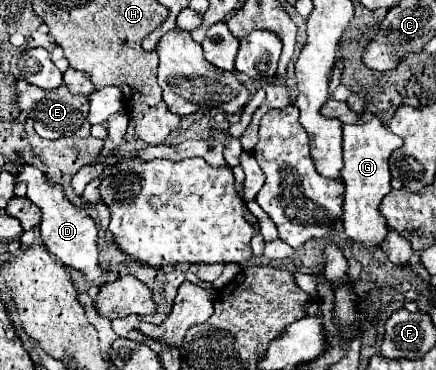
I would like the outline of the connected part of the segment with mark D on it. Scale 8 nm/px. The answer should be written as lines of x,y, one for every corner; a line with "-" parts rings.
25,164
23,168
19,168
17,180
27,184
27,198
29,198
35,206
39,206
39,210
43,212
39,230
41,230
41,238
43,238
47,250
49,250
57,260
61,260
63,264
67,264
69,268
75,268
77,272
81,272
87,282
97,282
97,280
101,280
103,268
101,268
101,264
99,264
99,254
97,254
97,244
95,244
95,242
97,242
97,228
95,228
95,222
85,214
85,210
73,206
73,204
65,198
61,186
53,186
53,184
45,178
45,174
43,174
41,170
37,170
35,166

